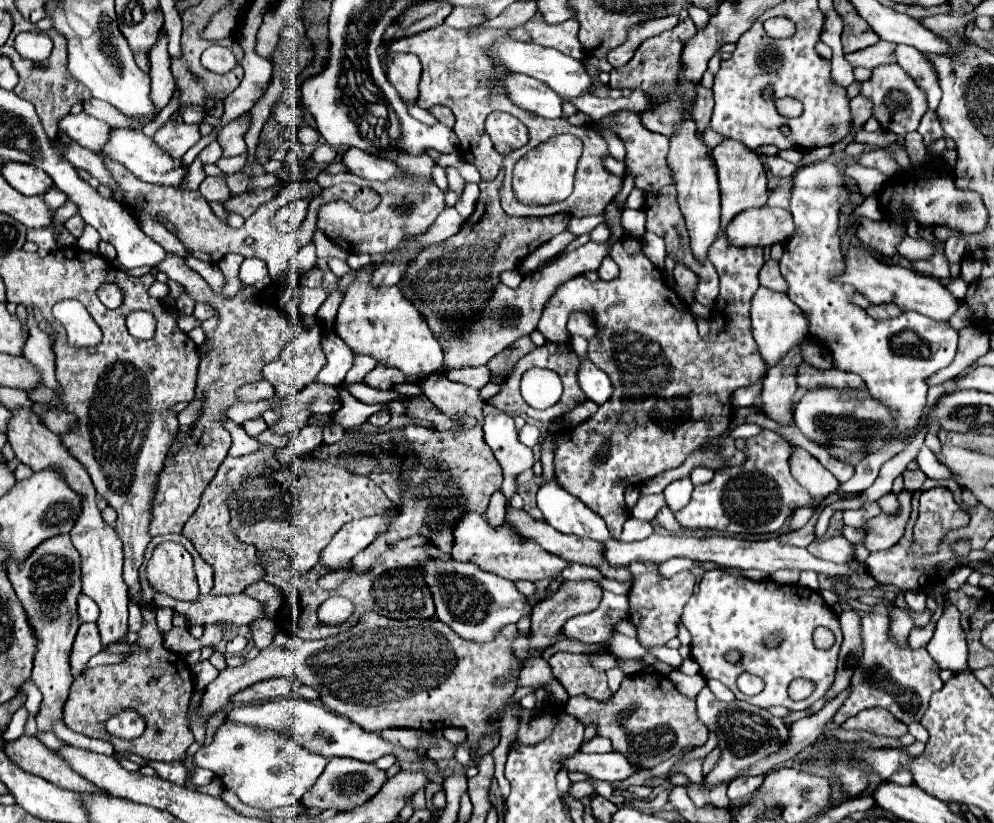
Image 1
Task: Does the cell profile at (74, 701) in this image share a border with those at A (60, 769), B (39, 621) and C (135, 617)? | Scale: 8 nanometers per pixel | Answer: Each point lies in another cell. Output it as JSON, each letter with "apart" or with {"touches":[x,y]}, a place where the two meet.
{"A":"apart","B":{"touches":[67,699]},"C":{"touches":[142,618]}}

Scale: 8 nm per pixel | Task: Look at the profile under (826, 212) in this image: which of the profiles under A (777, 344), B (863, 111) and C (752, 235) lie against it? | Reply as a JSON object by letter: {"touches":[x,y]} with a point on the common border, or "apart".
{"A":{"touches":[800,310]},"B":"apart","C":{"touches":[794,225]}}

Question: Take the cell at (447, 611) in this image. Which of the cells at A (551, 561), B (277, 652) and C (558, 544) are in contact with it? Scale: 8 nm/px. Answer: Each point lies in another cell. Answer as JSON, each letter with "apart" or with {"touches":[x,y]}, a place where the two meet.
{"A":{"touches":[482,568]},"B":{"touches":[471,640]},"C":"apart"}

